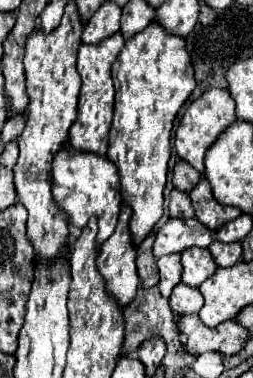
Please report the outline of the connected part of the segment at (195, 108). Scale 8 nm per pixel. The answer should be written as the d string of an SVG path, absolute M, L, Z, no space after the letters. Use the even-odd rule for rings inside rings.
M212 88L208 92L204 92L200 98L196 98L184 112L178 128L176 128L176 136L174 136L174 146L176 152L182 160L186 160L188 164L192 164L200 174L204 172L204 154L206 150L214 144L214 140L218 138L218 134L230 126L236 120L236 102L234 98L228 94L226 88Z

